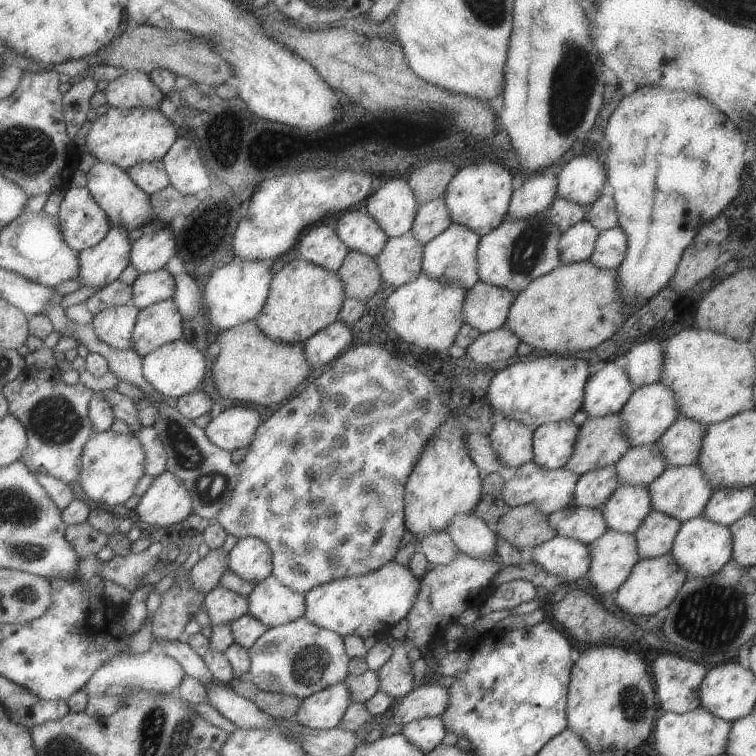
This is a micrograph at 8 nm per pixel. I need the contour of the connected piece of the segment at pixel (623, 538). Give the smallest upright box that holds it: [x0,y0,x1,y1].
[588,528,640,594]

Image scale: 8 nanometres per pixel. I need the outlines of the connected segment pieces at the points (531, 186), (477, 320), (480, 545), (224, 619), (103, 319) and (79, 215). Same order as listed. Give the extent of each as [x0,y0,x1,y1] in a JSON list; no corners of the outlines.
[[508,172,558,218],[464,281,515,334],[446,514,496,560],[204,585,248,626],[93,303,139,351],[58,187,110,253]]

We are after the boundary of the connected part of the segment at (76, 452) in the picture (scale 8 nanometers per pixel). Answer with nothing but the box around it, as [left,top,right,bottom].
[3,367,96,485]

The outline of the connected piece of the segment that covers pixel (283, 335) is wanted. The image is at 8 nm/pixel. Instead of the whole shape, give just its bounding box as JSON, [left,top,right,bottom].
[255,259,346,344]

